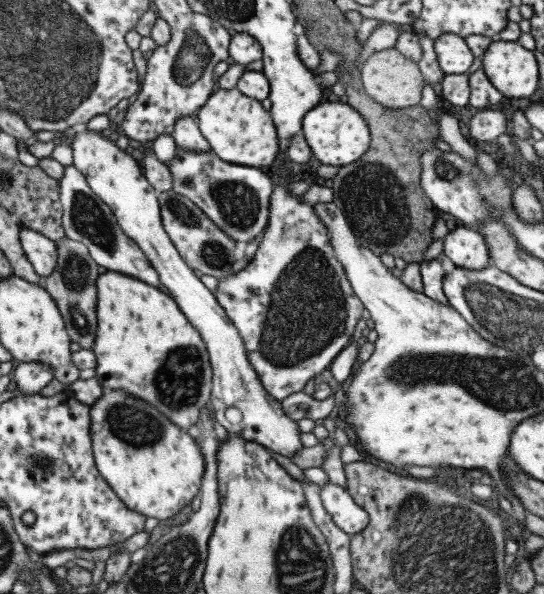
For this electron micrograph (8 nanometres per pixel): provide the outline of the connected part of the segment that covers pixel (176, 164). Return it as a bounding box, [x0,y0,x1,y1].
[168,146,272,242]

